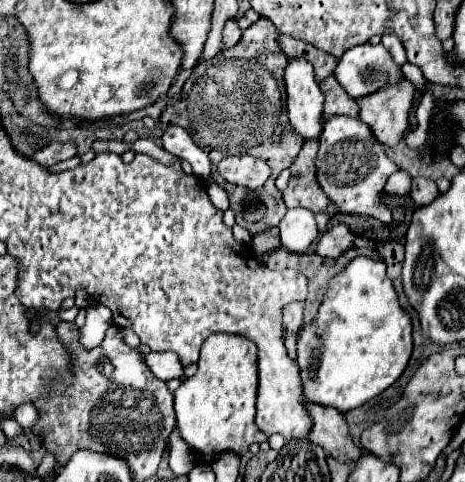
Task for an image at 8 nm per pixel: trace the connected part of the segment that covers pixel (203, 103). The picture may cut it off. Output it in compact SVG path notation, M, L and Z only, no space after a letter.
M260 17L258 23L244 31L236 47L222 47L214 59L202 59L184 83L180 99L174 105L168 105L160 115L164 125L180 125L186 129L194 143L208 153L212 167L228 155L252 155L268 163L272 177L268 177L264 189L270 191L262 193L268 207L266 217L258 223L246 223L240 219L238 209L238 223L244 225L250 235L278 225L286 213L282 193L274 187L274 175L290 167L302 147L302 137L296 135L286 115L284 69L286 55L280 53L280 47L276 45L276 29L266 17Z

